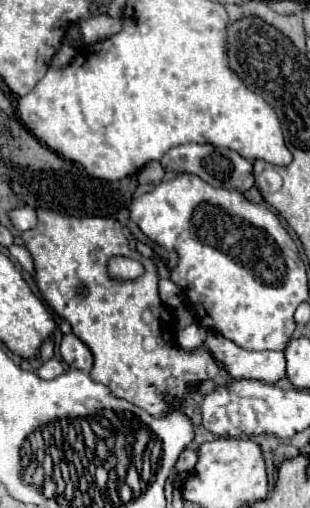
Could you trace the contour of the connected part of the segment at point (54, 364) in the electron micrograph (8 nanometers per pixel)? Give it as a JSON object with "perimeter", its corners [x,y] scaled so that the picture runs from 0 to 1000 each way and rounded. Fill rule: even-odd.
{"perimeter":[[[152,709],[126,724],[126,740],[145,744],[145,748],[171,748],[171,744],[184,744],[184,736],[203,736],[203,732],[210,732],[210,724],[190,709]]]}

